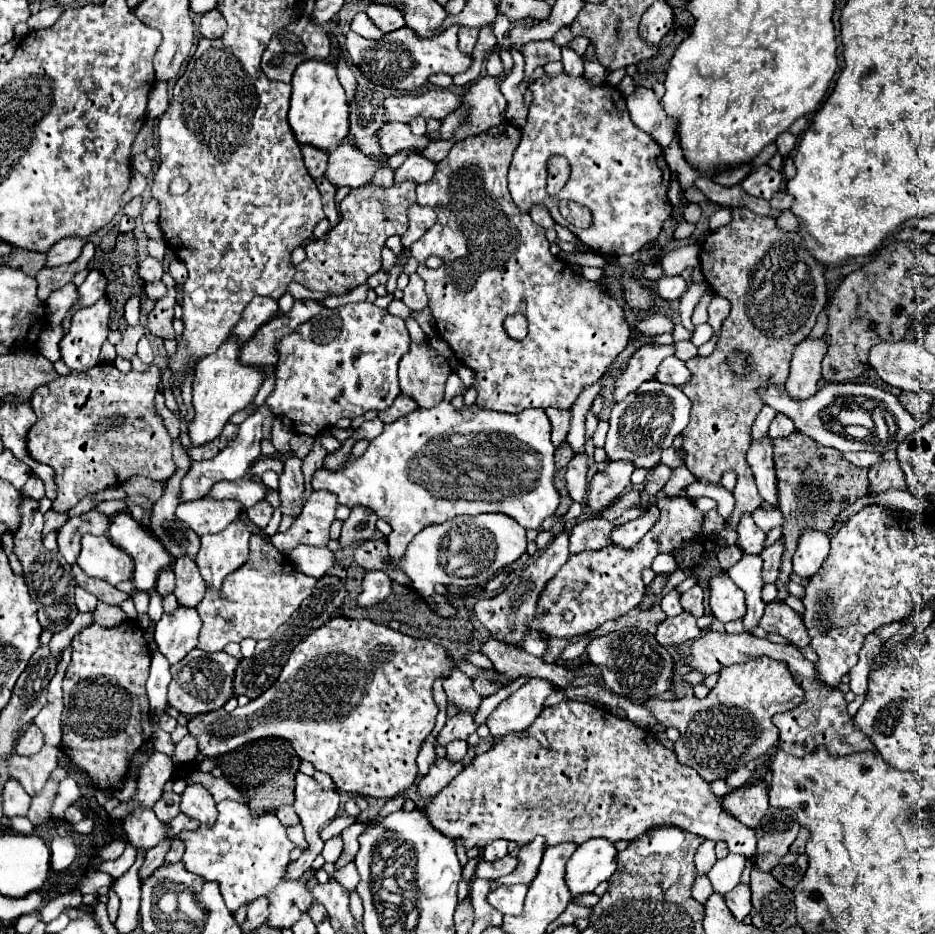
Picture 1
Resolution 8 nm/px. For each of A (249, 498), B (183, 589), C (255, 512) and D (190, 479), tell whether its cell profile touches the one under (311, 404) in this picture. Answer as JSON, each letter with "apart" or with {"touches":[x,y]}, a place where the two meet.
{"A":"apart","B":"apart","C":"apart","D":{"touches":[270,407]}}

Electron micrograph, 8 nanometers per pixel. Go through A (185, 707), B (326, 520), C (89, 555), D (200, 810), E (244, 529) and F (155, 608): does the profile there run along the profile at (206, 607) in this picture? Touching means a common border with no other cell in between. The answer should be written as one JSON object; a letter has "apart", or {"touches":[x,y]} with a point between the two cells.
{"A":{"touches":[205,650]},"B":{"touches":[276,548]},"C":"apart","D":"apart","E":{"touches":[235,569]},"F":"apart"}

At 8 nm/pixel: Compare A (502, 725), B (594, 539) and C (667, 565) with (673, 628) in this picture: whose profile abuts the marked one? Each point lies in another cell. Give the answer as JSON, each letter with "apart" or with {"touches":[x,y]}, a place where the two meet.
{"A":"apart","B":"apart","C":"apart"}

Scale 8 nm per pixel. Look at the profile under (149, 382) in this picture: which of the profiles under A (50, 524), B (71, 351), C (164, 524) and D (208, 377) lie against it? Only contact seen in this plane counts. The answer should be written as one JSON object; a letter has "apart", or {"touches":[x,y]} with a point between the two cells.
{"A":{"touches":[58,511]},"B":{"touches":[87,369]},"C":{"touches":[174,463]},"D":"apart"}

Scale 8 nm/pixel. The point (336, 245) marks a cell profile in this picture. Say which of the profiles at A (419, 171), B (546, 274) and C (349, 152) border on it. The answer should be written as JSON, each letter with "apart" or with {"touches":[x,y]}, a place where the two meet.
{"A":{"touches":[405,181]},"B":{"touches":[416,193]},"C":{"touches":[363,185]}}

